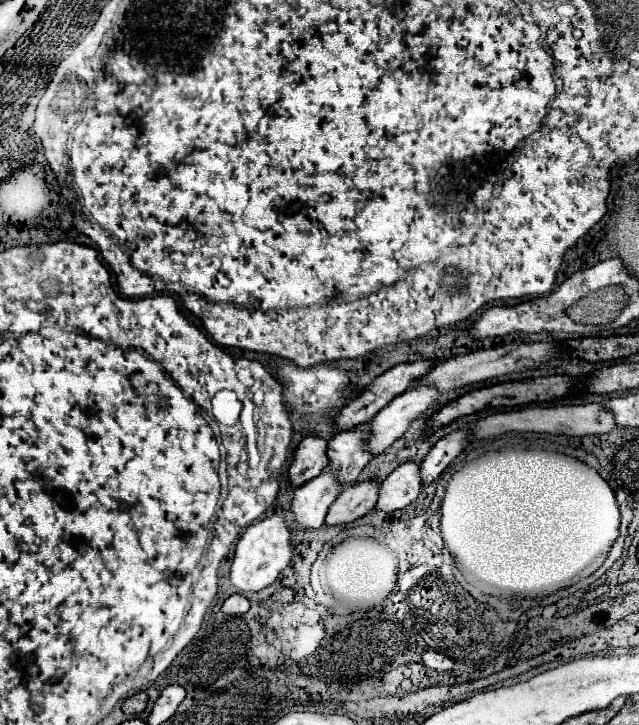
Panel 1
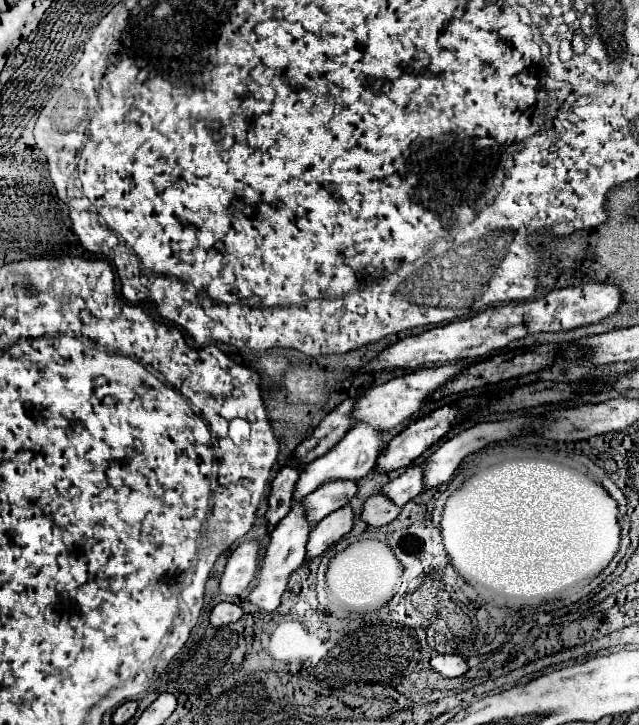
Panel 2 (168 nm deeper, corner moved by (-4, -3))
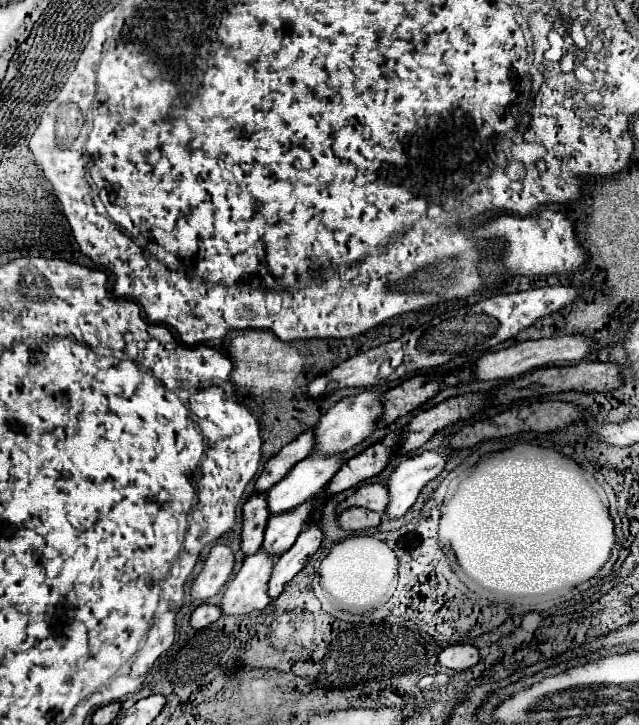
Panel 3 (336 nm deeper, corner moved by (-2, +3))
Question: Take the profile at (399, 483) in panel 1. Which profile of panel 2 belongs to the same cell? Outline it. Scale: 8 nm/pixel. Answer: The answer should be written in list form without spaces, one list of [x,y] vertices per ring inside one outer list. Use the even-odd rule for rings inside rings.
[[[377,493],[365,501],[361,517],[371,527],[381,527],[381,525],[391,523],[401,511],[403,511],[403,507],[397,507],[391,499],[385,499],[381,493]]]

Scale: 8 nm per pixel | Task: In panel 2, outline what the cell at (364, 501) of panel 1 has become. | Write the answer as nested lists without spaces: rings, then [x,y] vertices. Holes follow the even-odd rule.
[[[345,505],[321,519],[321,523],[317,523],[309,535],[307,559],[321,555],[331,543],[337,543],[343,535],[347,535],[353,529],[353,515],[351,505]]]

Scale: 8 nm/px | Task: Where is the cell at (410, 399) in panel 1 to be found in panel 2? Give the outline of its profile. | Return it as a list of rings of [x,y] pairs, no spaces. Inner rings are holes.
[[[357,423],[327,455],[315,459],[305,467],[301,473],[293,497],[305,497],[311,491],[315,491],[321,483],[325,481],[335,481],[335,479],[361,479],[365,477],[373,467],[377,457],[383,451],[383,431],[377,431],[375,427],[369,427],[369,423]]]

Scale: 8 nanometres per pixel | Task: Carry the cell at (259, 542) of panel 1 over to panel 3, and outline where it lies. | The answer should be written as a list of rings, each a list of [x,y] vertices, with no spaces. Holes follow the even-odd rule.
[[[213,545],[207,561],[203,563],[201,573],[191,583],[193,599],[209,599],[221,591],[221,587],[229,581],[233,573],[233,553],[227,545]]]

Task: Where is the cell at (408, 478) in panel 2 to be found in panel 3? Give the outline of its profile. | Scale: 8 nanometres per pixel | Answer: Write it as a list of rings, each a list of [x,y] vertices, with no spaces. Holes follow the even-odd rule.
[[[373,483],[373,485],[359,487],[353,495],[349,495],[343,503],[339,503],[335,507],[335,513],[339,515],[341,511],[345,511],[349,507],[365,507],[365,509],[371,509],[371,511],[377,511],[377,513],[383,515],[387,503],[389,503],[387,487],[381,485],[381,483]]]

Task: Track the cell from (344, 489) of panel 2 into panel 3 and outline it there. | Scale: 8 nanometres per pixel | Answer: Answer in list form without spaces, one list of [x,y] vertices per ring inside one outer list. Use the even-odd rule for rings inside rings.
[[[315,495],[311,501],[299,505],[297,509],[289,511],[289,513],[281,513],[281,515],[273,515],[269,517],[267,529],[265,529],[265,539],[263,539],[263,547],[259,547],[259,551],[267,553],[267,555],[283,555],[287,549],[291,549],[291,545],[295,543],[297,535],[303,531],[303,527],[307,525],[307,519],[311,517],[311,509],[313,503],[319,499],[321,495]]]

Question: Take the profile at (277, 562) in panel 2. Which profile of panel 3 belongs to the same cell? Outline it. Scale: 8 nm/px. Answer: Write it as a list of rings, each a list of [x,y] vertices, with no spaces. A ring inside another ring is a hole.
[[[259,551],[243,561],[241,569],[231,577],[231,581],[227,581],[223,599],[217,605],[223,617],[247,615],[269,605],[267,583],[275,561],[277,557],[269,557]]]

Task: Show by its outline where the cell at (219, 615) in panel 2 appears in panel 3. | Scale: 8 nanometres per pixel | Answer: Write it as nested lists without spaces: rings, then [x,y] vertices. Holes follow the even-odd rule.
[[[203,603],[203,605],[199,605],[199,607],[191,613],[189,625],[191,625],[191,629],[203,629],[203,627],[211,625],[213,621],[217,621],[219,617],[221,617],[219,607],[209,605],[209,603]]]

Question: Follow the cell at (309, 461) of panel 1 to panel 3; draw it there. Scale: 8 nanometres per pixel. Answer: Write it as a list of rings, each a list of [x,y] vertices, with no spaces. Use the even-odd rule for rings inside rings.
[[[257,493],[243,505],[243,527],[241,527],[243,557],[249,557],[261,547],[267,519],[269,519],[269,511],[267,511],[265,493]]]

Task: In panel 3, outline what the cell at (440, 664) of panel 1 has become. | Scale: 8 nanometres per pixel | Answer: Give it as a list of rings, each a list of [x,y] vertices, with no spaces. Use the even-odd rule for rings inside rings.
[[[459,643],[459,645],[451,645],[447,649],[443,649],[439,653],[439,663],[443,667],[461,671],[461,669],[469,669],[479,661],[479,651],[469,645],[469,643]]]

